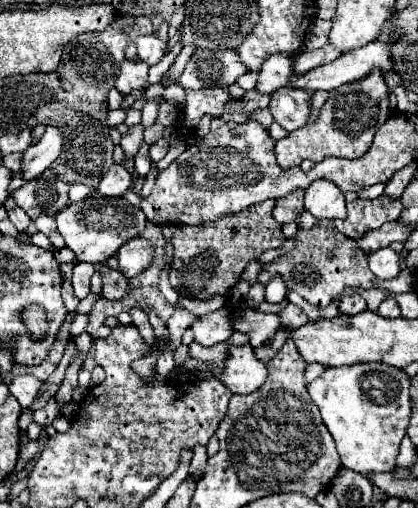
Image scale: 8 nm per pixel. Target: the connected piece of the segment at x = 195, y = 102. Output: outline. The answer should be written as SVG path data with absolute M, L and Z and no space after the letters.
M225 87L187 91L185 103L181 105L181 117L183 117L181 123L187 125L189 129L195 129L203 115L209 115L209 117L223 115L223 107L229 101L235 101L235 97L229 97L229 93L225 91L227 91Z

